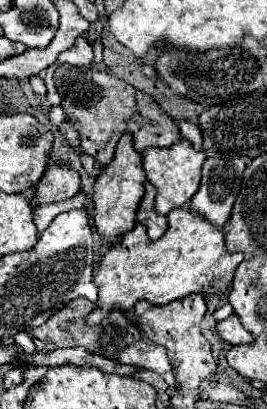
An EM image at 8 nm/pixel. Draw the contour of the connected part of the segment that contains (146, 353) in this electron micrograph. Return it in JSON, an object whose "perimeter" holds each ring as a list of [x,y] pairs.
{"perimeter":[[[141,339],[141,341],[133,343],[133,345],[127,347],[125,351],[121,351],[121,353],[117,355],[117,359],[119,359],[121,363],[133,365],[133,367],[157,371],[171,389],[177,387],[177,381],[175,381],[175,375],[173,375],[173,367],[171,367],[171,363],[169,363],[169,359],[167,359],[165,347],[155,345],[155,343],[151,343],[149,339]]]}

